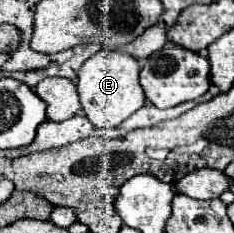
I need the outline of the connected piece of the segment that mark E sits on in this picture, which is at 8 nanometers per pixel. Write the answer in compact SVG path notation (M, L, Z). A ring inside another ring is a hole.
M100 49L80 67L78 85L76 85L80 103L86 117L98 129L118 127L132 113L144 107L146 95L142 93L142 87L138 83L138 73L140 73L140 65L132 55L122 53L122 51L106 51L106 49Z

